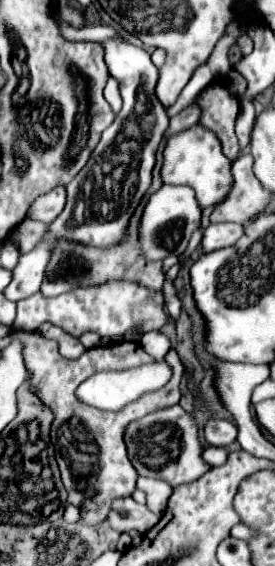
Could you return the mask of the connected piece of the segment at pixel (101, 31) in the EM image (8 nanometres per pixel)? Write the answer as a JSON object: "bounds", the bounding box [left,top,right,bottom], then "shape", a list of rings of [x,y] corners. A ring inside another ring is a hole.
{"bounds":[58,20,122,42],"shape":[[[58,20],[58,24],[60,24],[62,34],[70,40],[98,40],[98,42],[106,42],[108,38],[122,40],[122,36],[110,26],[88,26],[86,30],[70,30],[70,26],[62,26],[60,20]]]}

